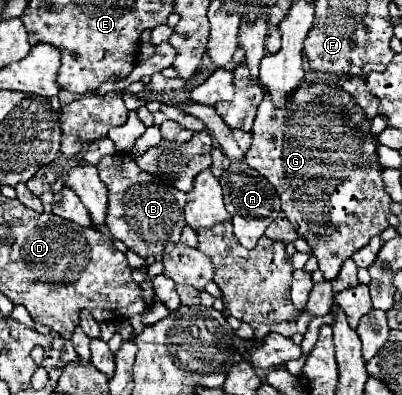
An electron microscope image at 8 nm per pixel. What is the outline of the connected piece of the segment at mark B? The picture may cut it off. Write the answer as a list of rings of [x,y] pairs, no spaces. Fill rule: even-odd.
[[[131,153],[105,155],[97,167],[99,177],[109,191],[105,225],[115,239],[123,241],[141,257],[161,255],[167,243],[179,243],[181,229],[187,225],[183,217],[187,195],[183,191],[165,185],[157,181],[151,173],[139,169],[137,159]]]

